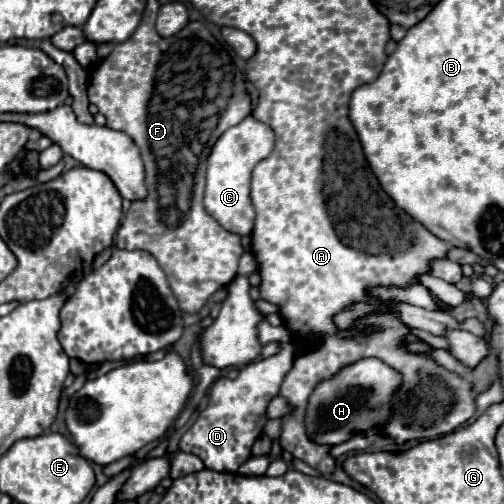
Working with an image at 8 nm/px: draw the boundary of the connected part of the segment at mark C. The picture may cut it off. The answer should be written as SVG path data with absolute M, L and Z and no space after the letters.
M248 115L238 125L226 129L220 135L220 141L212 147L206 167L206 191L204 191L204 207L216 217L216 221L230 233L250 235L254 229L254 207L250 201L250 175L256 163L266 159L274 149L274 131Z

